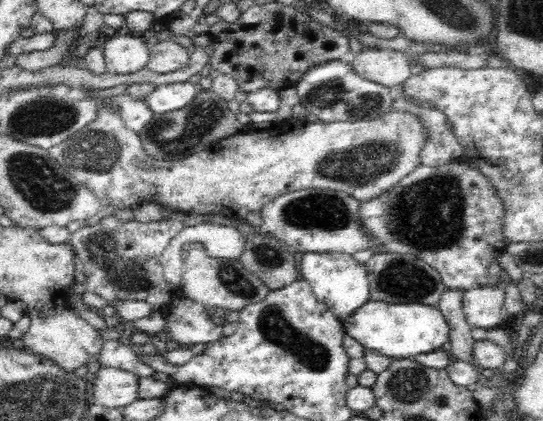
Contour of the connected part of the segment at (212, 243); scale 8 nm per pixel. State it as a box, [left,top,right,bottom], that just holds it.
[160,222,246,292]

